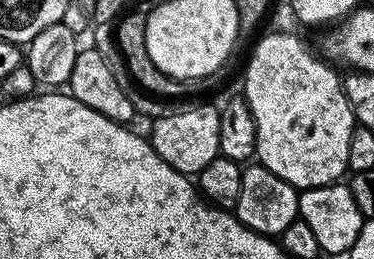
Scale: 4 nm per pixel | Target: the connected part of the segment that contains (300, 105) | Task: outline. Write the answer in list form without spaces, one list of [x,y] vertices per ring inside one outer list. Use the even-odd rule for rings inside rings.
[[[268,33],[257,43],[248,61],[248,70],[244,73],[242,96],[254,115],[259,164],[274,171],[274,175],[286,179],[286,183],[293,185],[297,191],[331,185],[343,178],[340,176],[348,169],[350,135],[357,128],[348,96],[344,93],[341,74],[336,74],[331,69],[333,66],[327,60],[324,61],[319,61],[312,54],[311,47],[302,38],[292,33]]]

